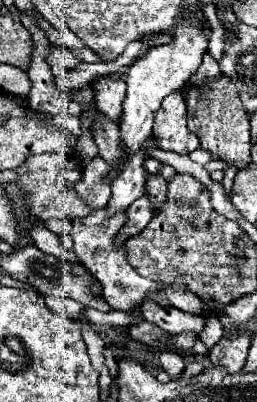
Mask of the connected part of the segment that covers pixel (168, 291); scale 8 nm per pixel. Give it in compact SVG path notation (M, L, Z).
M103 208L103 210L93 210L85 218L75 218L73 230L71 230L75 248L77 248L77 258L99 280L99 284L103 286L103 296L107 298L109 306L113 310L135 312L145 298L157 298L157 300L167 300L171 306L175 306L179 310L199 314L199 316L207 316L209 314L207 306L203 306L203 302L199 302L199 298L195 298L195 294L191 294L191 290L187 290L183 286L159 286L157 282L151 282L149 278L139 276L139 272L127 260L125 244L117 244L119 230L125 224L127 224L125 212L109 214L107 208Z

